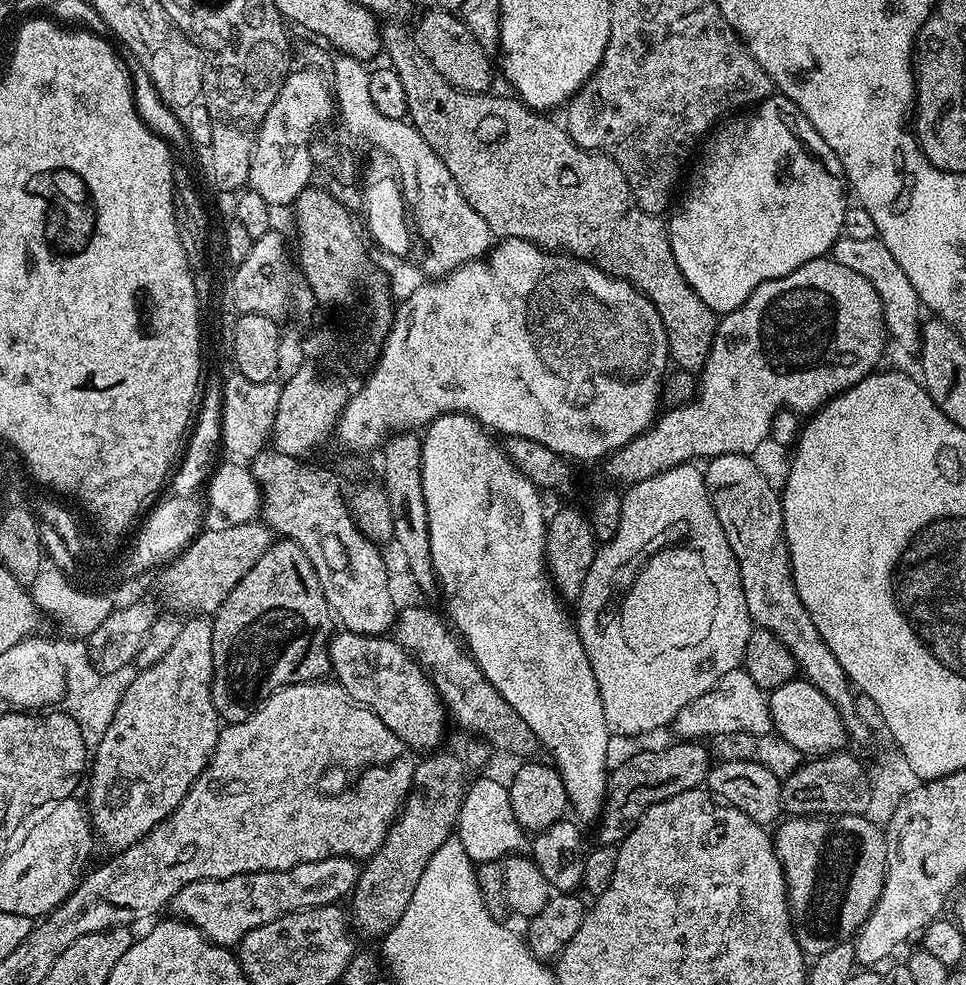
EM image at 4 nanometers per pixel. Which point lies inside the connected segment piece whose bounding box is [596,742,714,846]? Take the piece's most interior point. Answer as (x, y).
(642, 780)

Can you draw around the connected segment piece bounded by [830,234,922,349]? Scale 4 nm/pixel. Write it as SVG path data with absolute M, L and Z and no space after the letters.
M844 234L832 245L830 256L837 264L862 274L862 278L866 278L866 282L870 282L870 286L874 286L874 290L878 290L878 298L882 302L884 311L885 333L891 339L893 336L902 347L915 349L920 342L922 305L914 286L910 286L910 278L906 278L906 274L902 274L902 266L898 266L898 262L894 262L894 254L890 254L886 245L871 235L866 238L858 238L854 234Z

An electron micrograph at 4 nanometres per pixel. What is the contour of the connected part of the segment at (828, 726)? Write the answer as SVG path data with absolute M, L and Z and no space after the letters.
M793 678L782 686L771 689L767 693L768 709L775 735L782 737L794 750L800 752L801 757L815 758L828 756L832 752L845 751L850 737L834 702L818 690L810 681L803 678Z

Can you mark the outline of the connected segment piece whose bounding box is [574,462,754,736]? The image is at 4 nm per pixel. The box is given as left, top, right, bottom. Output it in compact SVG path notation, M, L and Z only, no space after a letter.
M692 462L679 464L670 470L659 472L654 478L646 478L642 482L631 485L623 493L620 502L622 518L620 519L618 534L611 542L603 545L597 551L594 562L590 566L590 574L586 574L586 582L582 582L580 599L575 601L574 604L574 608L576 608L576 612L574 611L576 633L580 635L582 646L590 658L594 678L598 678L598 690L602 694L602 710L606 718L606 726L609 733L615 735L617 732L620 736L640 736L643 732L652 732L655 728L666 727L667 724L669 727L675 721L676 715L682 710L682 706L694 702L694 698L702 698L702 694L710 691L721 678L726 674L737 671L744 663L746 642L750 642L750 634L754 627L750 614L746 610L746 594L742 596L686 596L686 592L692 592L692 586L690 588L670 586L670 566L666 566L664 570L648 570L640 578L640 582L636 584L636 588L632 590L629 597L624 600L616 598L616 592L628 592L628 576L632 576L632 572L636 572L636 568L640 568L640 564L644 564L644 560L648 560L648 556L654 556L658 553L658 549L664 548L664 544L680 544L680 548L700 548L700 552L704 552L704 556L708 556L708 564L732 564L734 554L730 550L730 542L726 542L726 534L712 509L712 497L710 490L704 485L703 471L699 467L696 469L696 467L697 465Z

